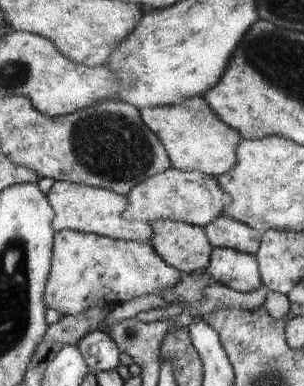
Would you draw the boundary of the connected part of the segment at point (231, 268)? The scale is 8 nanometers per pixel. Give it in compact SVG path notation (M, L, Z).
M215 247L206 271L212 279L236 292L250 293L263 283L258 257L229 248Z

